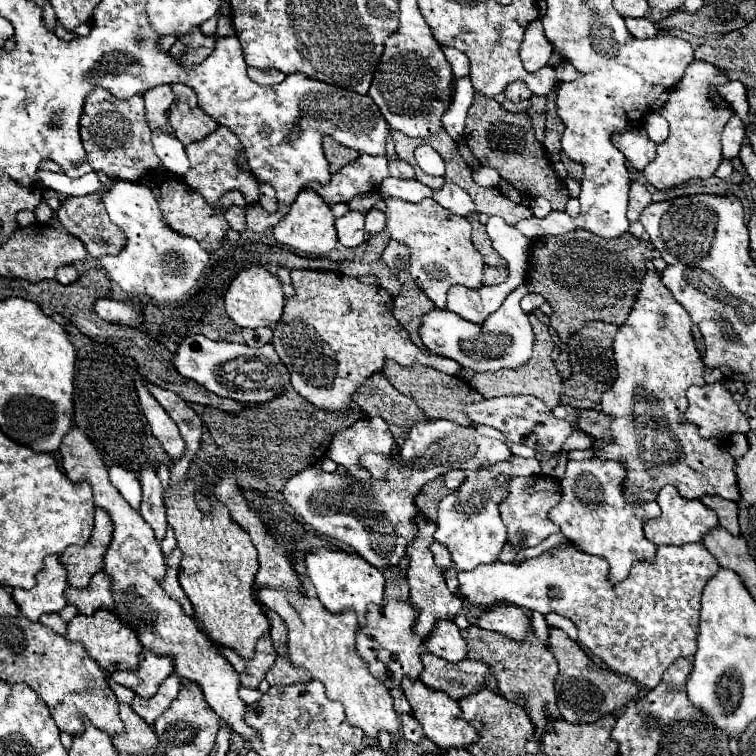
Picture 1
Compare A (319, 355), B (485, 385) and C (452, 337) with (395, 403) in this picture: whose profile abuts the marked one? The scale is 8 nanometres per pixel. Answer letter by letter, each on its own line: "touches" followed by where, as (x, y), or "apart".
A: touches (363, 383)
B: apart
C: apart

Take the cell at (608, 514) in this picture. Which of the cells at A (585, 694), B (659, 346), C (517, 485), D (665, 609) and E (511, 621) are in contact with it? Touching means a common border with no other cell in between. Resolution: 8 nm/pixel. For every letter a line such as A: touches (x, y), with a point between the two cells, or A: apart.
A: apart
B: touches (624, 480)
C: touches (554, 506)
D: touches (608, 562)
E: apart

